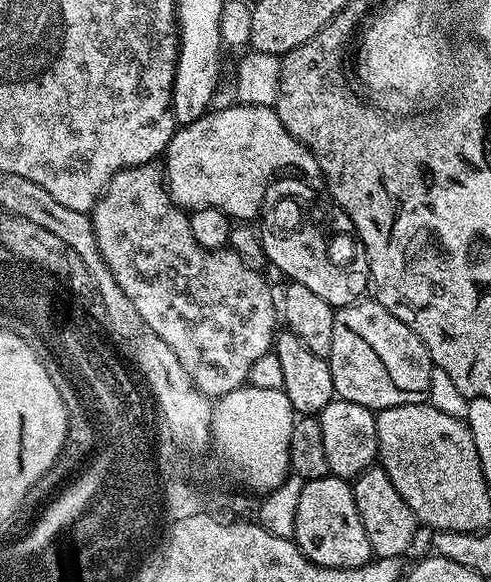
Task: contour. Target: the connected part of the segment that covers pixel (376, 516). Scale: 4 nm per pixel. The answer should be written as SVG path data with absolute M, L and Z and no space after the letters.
M375 464L353 479L352 485L360 524L364 524L371 555L376 558L402 558L420 531L420 523L412 508L404 504L404 496L396 492L396 484L392 484L388 472Z

